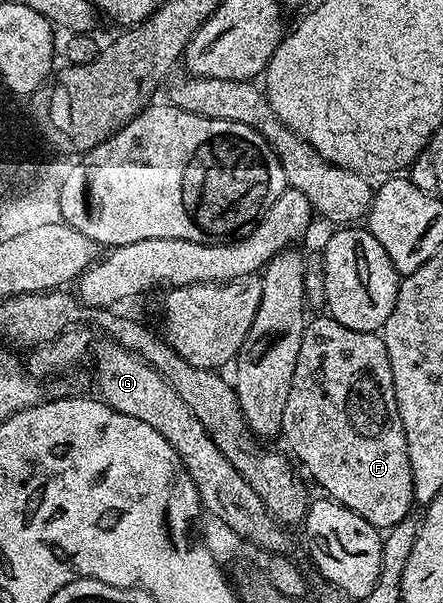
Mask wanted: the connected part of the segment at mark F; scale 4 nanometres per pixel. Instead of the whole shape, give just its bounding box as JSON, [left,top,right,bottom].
[281,315,415,531]

